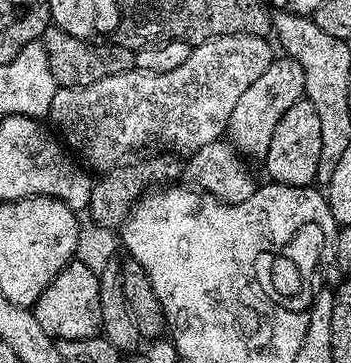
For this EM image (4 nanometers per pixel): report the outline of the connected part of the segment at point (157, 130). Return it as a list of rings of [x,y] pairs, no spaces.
[[[246,34],[219,36],[196,43],[191,56],[187,56],[187,61],[171,72],[156,74],[134,68],[119,72],[119,76],[95,80],[95,84],[59,88],[51,100],[48,113],[48,117],[53,118],[52,129],[60,135],[70,151],[78,150],[90,167],[116,166],[130,156],[150,148],[164,148],[166,151],[180,152],[188,156],[203,148],[203,144],[218,141],[228,131],[231,112],[239,96],[243,96],[243,92],[247,92],[247,88],[251,88],[251,84],[255,84],[255,80],[259,80],[259,76],[263,76],[263,72],[267,72],[267,68],[273,63],[275,51],[269,47],[269,41],[268,37],[260,38]]]

